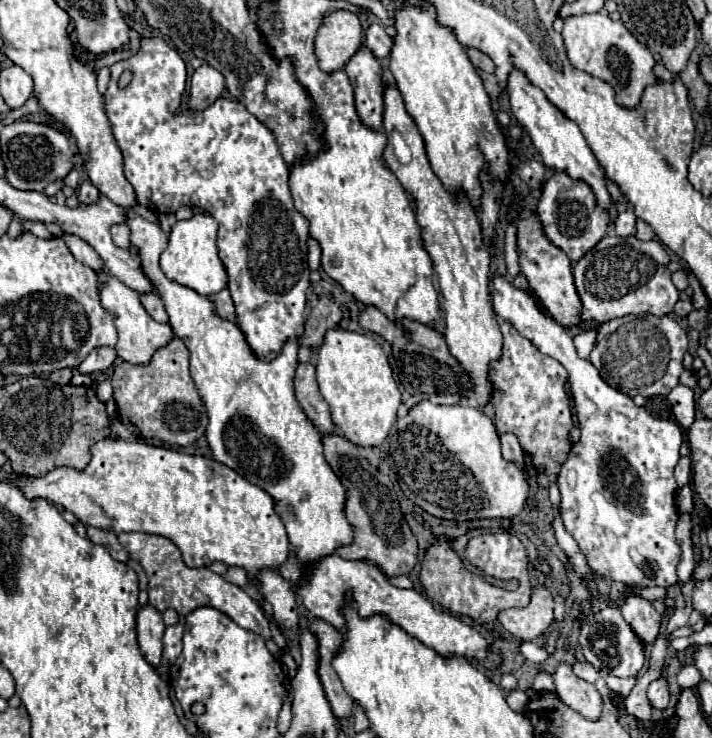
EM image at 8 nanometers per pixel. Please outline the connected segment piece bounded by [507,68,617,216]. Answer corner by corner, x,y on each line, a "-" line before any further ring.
513,68
507,78
507,96
511,102
513,116
529,132
535,148
539,150
539,154
543,158
543,164
549,168
555,168
555,170
569,172
569,176
573,176
573,180
585,180
593,188
601,208
605,208
611,216
617,216
615,204
609,200
609,192
605,188
605,174
603,174
597,158
593,156
585,136
581,134
579,126
573,120
569,120
557,106
553,106
547,100
547,96
543,94
543,90
533,86
529,82
529,78
517,68

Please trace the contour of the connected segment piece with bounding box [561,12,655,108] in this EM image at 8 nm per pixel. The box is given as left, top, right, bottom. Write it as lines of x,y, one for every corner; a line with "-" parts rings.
607,12
567,16
563,18
561,34
565,40
569,62
595,78
609,80
617,92
617,102
629,108
637,106
645,86
655,82
655,76
651,72
655,66
653,54
643,44
639,44
621,22
611,20

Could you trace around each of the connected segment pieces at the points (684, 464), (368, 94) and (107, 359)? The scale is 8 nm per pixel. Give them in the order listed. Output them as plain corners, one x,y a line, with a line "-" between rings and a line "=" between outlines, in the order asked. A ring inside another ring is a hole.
683,456
677,466
675,466
675,480
677,480
677,486
685,486
689,484
689,478
691,478
691,458
689,456
=
363,46
345,66
355,92
355,108
365,126
379,130
383,124
383,78
379,60
=
107,346
95,348
95,350
91,350
91,352
87,354
87,358
77,366
77,370
79,370
81,374
103,372
103,370
107,370
107,368
113,366
115,358
117,358
117,354
115,354
113,348
107,348

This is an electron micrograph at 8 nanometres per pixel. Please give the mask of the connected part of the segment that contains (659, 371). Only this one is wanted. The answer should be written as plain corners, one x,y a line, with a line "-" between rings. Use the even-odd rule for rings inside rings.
631,314
631,316
621,316
597,326
597,342
589,354
589,362
599,370
601,378
611,388
623,392
629,398
637,394
641,394
643,398
651,398
651,396
667,396
679,384
679,376
683,372
681,360
685,352
687,352
687,334
673,316
659,318
651,314
643,314
643,316

